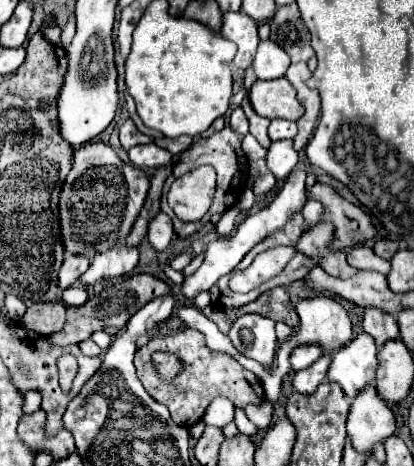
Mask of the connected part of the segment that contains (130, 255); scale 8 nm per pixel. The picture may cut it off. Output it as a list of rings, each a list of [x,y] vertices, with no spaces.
[[[117,243],[115,247],[95,255],[89,269],[81,275],[85,285],[95,285],[101,277],[117,279],[129,275],[139,263],[139,247],[127,247],[125,243]]]

